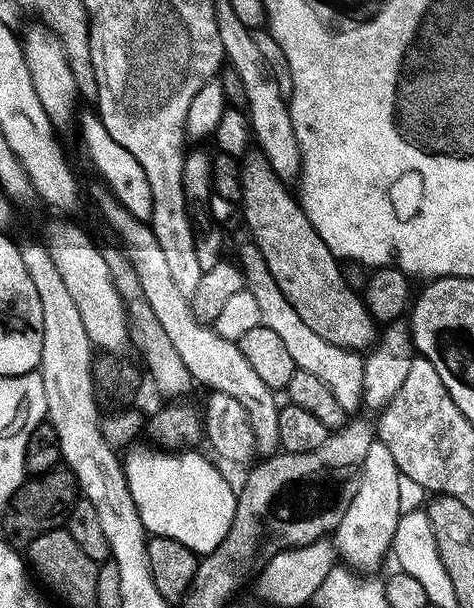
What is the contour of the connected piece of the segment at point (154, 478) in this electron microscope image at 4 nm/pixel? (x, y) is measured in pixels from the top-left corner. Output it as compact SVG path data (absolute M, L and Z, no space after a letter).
M150 446L138 447L126 452L122 465L144 531L181 541L181 545L200 557L217 549L231 528L236 488L231 488L230 481L205 456L198 455L198 450L172 453Z

